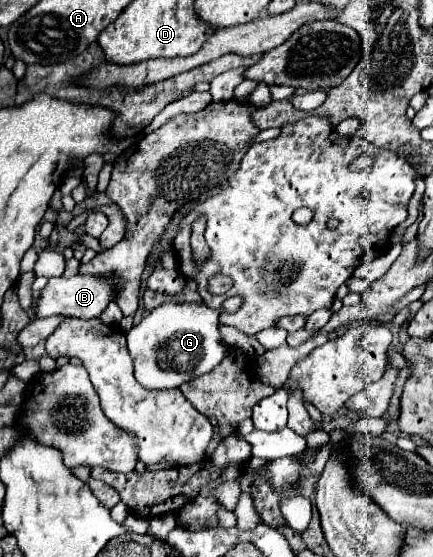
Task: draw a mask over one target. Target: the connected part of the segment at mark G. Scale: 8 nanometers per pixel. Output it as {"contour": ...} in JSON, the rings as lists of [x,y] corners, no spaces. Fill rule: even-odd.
{"contour":[[[161,304],[127,332],[127,342],[135,378],[149,390],[179,388],[183,382],[211,372],[229,354],[229,346],[219,334],[219,310],[207,304]]]}

